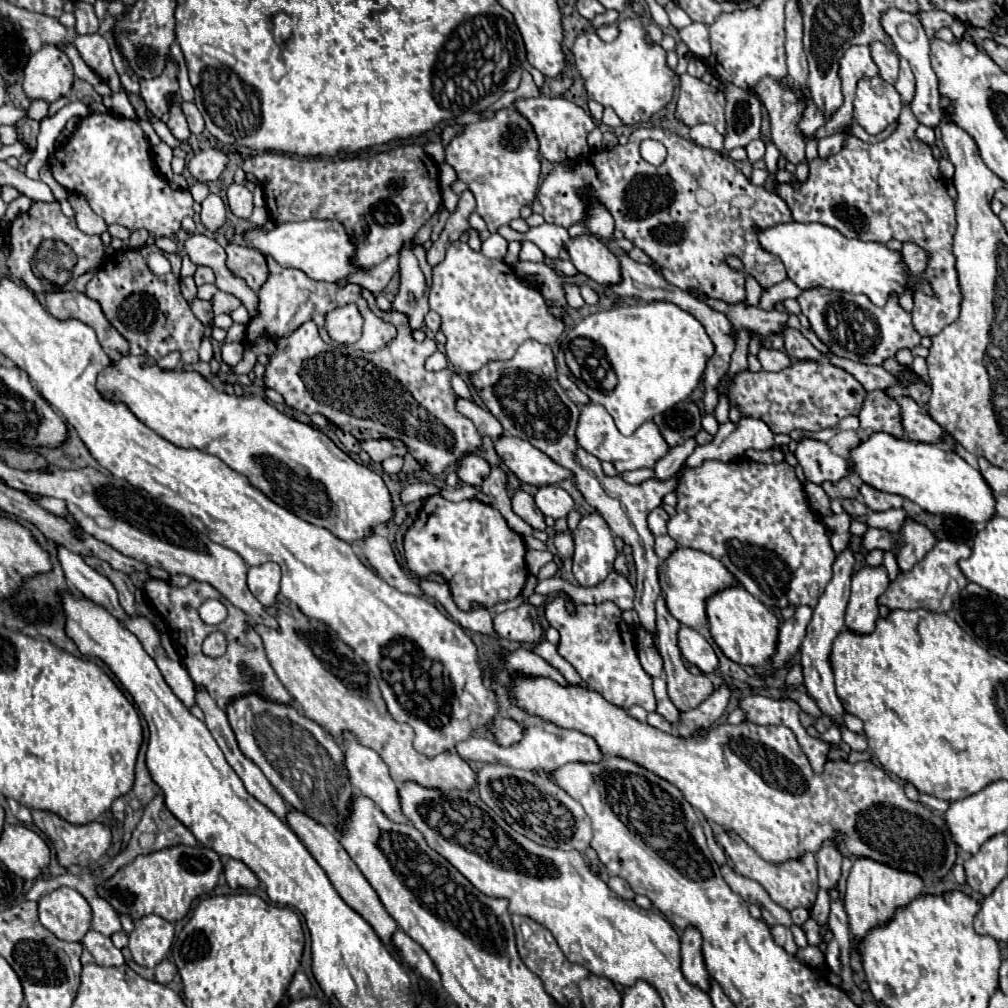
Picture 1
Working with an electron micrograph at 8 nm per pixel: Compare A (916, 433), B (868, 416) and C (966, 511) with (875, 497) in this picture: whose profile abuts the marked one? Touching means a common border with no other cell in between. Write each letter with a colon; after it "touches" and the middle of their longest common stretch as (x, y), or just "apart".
A: apart
B: apart
C: touches (884, 491)

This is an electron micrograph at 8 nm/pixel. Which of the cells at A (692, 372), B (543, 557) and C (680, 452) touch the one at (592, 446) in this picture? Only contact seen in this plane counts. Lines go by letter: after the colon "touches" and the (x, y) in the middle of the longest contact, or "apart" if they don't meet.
A: touches (614, 420)
B: apart
C: touches (660, 458)

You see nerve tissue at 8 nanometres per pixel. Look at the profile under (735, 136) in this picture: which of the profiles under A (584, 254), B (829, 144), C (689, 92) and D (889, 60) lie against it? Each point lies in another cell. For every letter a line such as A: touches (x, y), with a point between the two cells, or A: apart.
A: apart
B: apart
C: touches (724, 110)
D: apart

